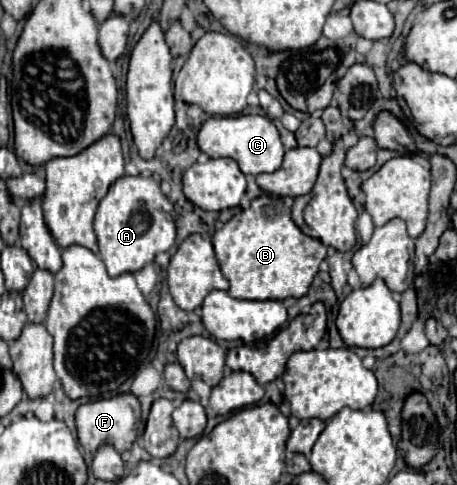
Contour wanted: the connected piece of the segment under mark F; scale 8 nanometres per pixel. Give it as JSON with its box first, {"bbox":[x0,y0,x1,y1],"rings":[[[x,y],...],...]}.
{"bbox":[76,393,138,453],"rings":[[[126,393],[126,395],[112,397],[112,399],[100,399],[100,401],[80,405],[80,409],[76,411],[76,427],[78,427],[80,445],[90,453],[94,453],[102,445],[114,445],[118,453],[128,451],[136,439],[136,429],[134,429],[136,403],[138,399],[132,393]]]}

